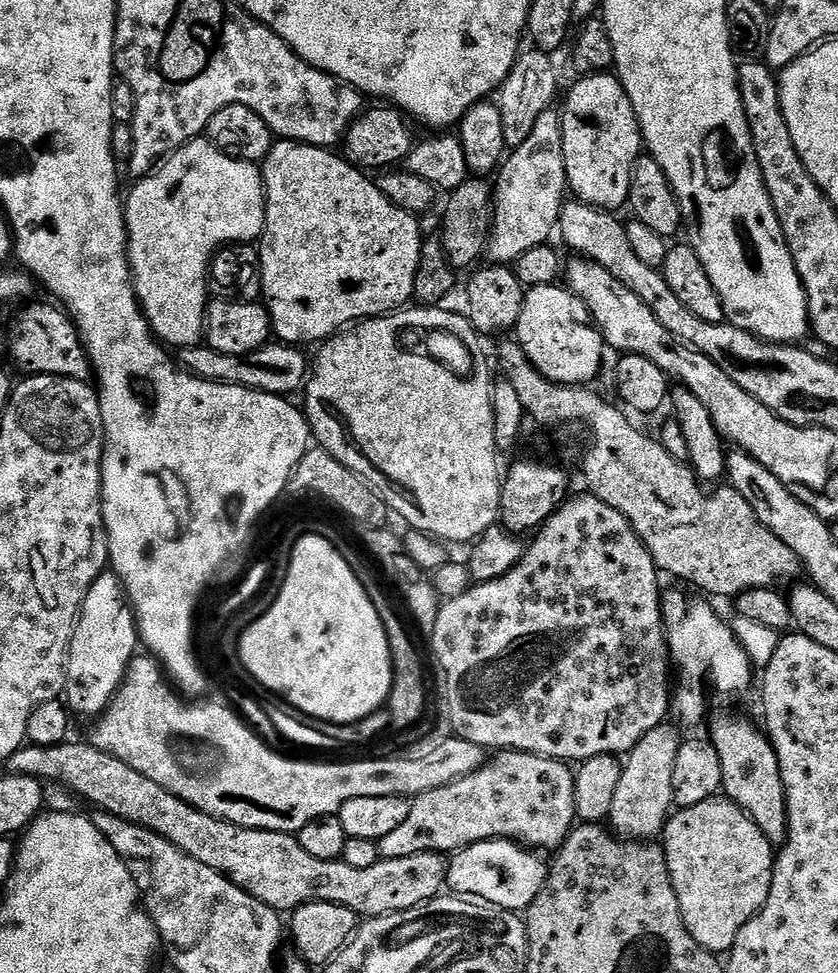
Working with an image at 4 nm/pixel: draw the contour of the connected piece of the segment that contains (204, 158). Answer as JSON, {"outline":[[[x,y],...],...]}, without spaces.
{"outline":[[[197,138],[177,148],[159,167],[149,172],[147,176],[137,179],[135,183],[132,193],[129,196],[127,193],[124,204],[124,225],[128,228],[128,265],[132,268],[132,287],[136,290],[136,298],[140,301],[140,307],[144,309],[144,317],[148,319],[156,339],[173,349],[192,348],[199,340],[201,343],[206,336],[206,317],[210,303],[208,274],[214,253],[225,244],[255,241],[264,230],[264,177],[261,169],[253,161],[228,156],[217,149],[211,140]]]}

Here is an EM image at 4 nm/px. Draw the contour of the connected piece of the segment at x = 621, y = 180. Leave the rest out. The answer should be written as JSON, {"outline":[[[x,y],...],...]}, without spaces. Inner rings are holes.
{"outline":[[[593,74],[577,79],[577,84],[568,92],[562,107],[564,125],[564,165],[571,195],[595,208],[617,210],[624,208],[630,194],[630,178],[634,162],[642,155],[642,137],[640,123],[634,114],[634,106],[612,74]]]}

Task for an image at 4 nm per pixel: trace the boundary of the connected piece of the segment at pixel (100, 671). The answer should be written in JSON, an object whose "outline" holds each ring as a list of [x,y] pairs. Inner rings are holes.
{"outline":[[[105,570],[90,586],[72,635],[68,655],[66,704],[73,713],[98,718],[115,698],[132,659],[138,654],[136,613],[115,572]],[[137,644],[137,648],[136,648]]]}

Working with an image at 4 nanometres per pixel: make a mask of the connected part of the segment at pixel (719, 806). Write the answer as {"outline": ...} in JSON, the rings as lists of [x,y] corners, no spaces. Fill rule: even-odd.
{"outline":[[[717,794],[706,802],[698,802],[698,806],[673,811],[664,825],[662,847],[686,930],[690,930],[694,942],[710,953],[731,952],[742,926],[746,926],[746,922],[750,922],[758,910],[762,910],[766,898],[770,898],[774,846],[740,807]]]}

